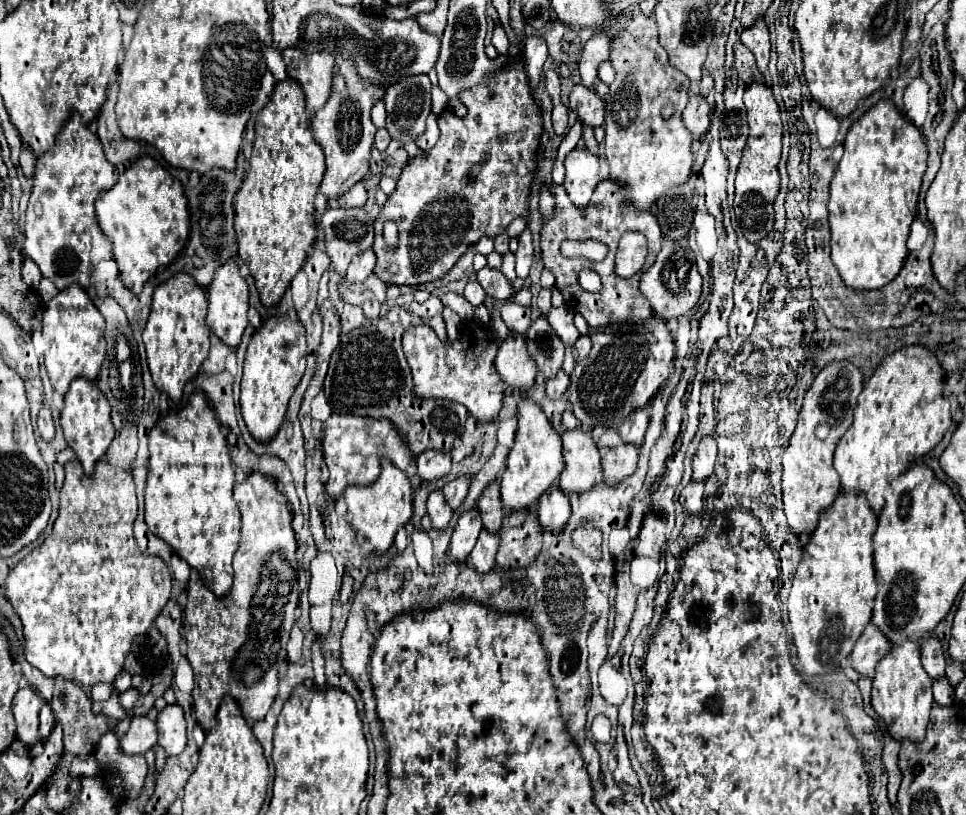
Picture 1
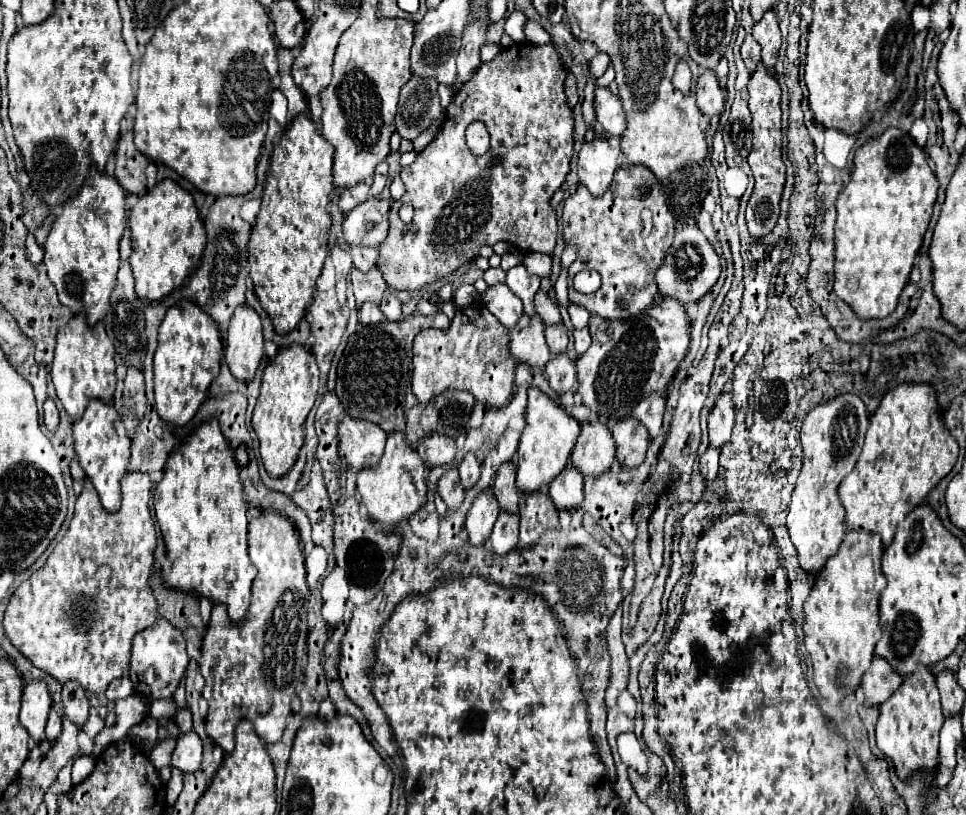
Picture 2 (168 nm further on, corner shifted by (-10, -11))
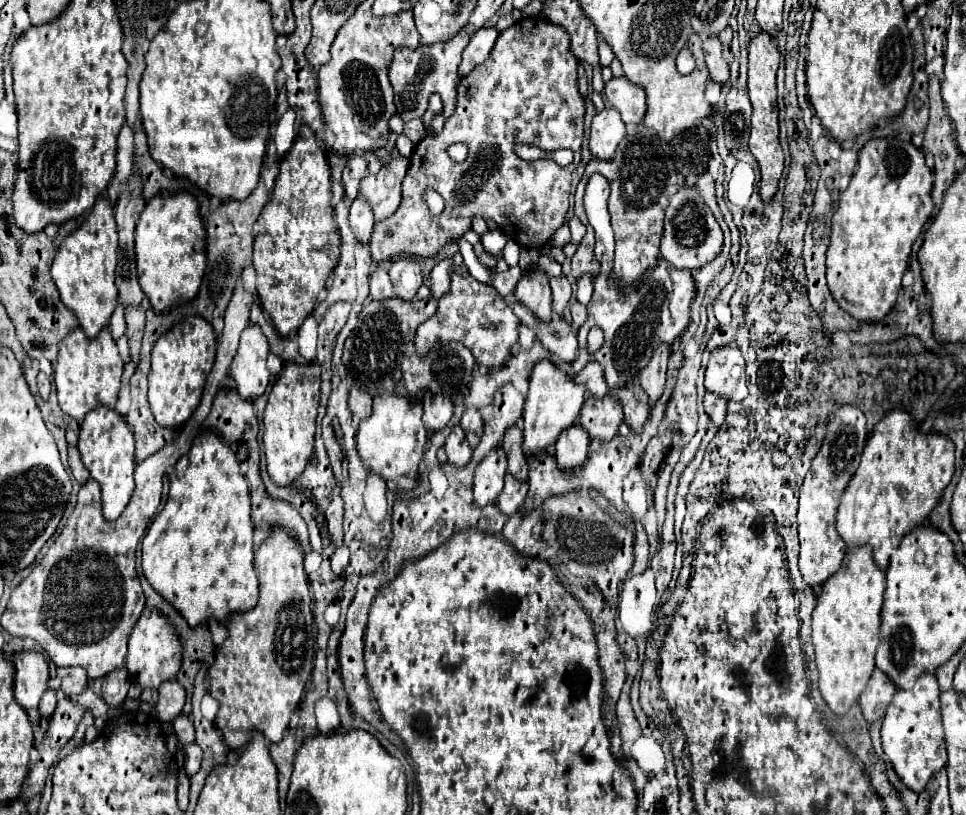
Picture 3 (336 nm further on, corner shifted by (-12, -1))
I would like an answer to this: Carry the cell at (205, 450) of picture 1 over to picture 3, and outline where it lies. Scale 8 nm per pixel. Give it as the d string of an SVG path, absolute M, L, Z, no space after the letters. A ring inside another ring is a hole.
M202 432L200 436L194 438L192 448L176 462L176 472L170 476L168 502L164 504L162 512L154 518L154 522L150 524L150 528L142 540L142 572L144 572L146 580L152 584L152 588L182 614L182 618L188 622L190 628L208 624L208 620L224 622L230 614L252 610L258 600L258 576L256 576L254 562L252 562L252 532L254 532L254 526L250 520L250 488L248 488L248 480L240 474L236 454L220 440L220 436L216 436L216 432Z

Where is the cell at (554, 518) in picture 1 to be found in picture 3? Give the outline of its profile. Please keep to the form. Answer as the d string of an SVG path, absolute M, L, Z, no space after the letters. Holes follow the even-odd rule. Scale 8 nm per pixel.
M572 424L572 428L566 428L560 432L560 438L554 444L554 454L560 468L574 470L584 464L586 452L588 452L590 436L580 424Z

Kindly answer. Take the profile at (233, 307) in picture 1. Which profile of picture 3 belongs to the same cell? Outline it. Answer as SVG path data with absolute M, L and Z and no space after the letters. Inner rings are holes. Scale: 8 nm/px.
M250 324L242 332L238 352L230 366L230 376L236 382L236 390L246 402L254 402L254 398L262 396L270 382L266 358L268 342L264 340L262 330Z

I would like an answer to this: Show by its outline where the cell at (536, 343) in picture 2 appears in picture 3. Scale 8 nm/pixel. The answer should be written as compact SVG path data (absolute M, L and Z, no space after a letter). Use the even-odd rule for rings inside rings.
M532 268L524 272L520 282L516 284L514 296L526 308L530 308L540 320L552 318L552 292L548 276L540 268Z

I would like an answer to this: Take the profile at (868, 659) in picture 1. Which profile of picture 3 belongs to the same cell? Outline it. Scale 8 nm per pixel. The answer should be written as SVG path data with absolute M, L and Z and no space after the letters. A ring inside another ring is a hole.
M876 668L872 672L872 678L870 678L866 690L862 692L862 696L858 700L860 710L862 710L868 724L884 718L894 692L896 692L896 688L892 688L892 684L888 684L888 678Z

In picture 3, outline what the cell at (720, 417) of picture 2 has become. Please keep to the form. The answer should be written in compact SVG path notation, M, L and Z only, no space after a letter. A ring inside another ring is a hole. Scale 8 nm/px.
M738 346L714 348L706 368L706 388L726 400L744 400L748 396L746 364Z

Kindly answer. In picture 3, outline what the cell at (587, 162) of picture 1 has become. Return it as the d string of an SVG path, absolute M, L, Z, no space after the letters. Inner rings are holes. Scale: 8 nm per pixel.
M604 108L592 118L592 132L590 132L592 156L610 160L624 136L626 136L626 126L620 120L620 112L616 108Z

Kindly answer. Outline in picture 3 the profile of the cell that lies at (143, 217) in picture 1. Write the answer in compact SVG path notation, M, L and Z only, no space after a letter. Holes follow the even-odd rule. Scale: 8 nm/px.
M190 194L158 196L150 200L136 226L138 280L156 314L168 312L176 302L188 302L198 294L206 268L206 230L198 202Z

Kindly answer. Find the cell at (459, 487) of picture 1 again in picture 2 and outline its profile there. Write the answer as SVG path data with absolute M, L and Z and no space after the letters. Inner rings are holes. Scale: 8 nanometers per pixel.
M468 454L462 460L458 472L460 472L460 482L462 482L464 490L470 490L478 482L478 478L480 478L480 462L476 460L476 456Z

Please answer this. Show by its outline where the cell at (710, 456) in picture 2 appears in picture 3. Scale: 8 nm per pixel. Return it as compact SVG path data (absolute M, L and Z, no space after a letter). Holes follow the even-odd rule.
M706 390L706 398L704 398L704 408L708 412L708 416L712 418L712 422L720 428L724 424L724 416L726 416L726 400L710 390Z

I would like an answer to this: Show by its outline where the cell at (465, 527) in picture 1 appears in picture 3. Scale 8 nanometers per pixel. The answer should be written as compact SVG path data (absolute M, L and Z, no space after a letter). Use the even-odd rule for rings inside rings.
M494 448L482 458L482 462L476 466L476 472L474 472L474 502L476 504L484 506L484 504L496 502L504 486L506 466L508 466L508 458L504 448Z

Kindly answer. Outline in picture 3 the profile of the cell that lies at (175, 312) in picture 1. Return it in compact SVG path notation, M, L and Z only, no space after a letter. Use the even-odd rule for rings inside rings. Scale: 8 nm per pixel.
M188 318L176 324L170 332L156 340L152 350L152 366L148 374L148 402L154 414L154 420L162 428L178 430L192 416L200 404L206 376L212 370L216 360L216 336L208 320Z

